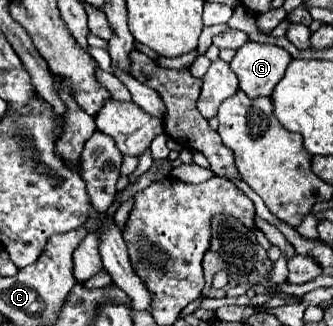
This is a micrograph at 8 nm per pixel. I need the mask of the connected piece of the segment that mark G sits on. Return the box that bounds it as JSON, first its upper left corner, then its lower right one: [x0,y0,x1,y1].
[231,41,291,97]

